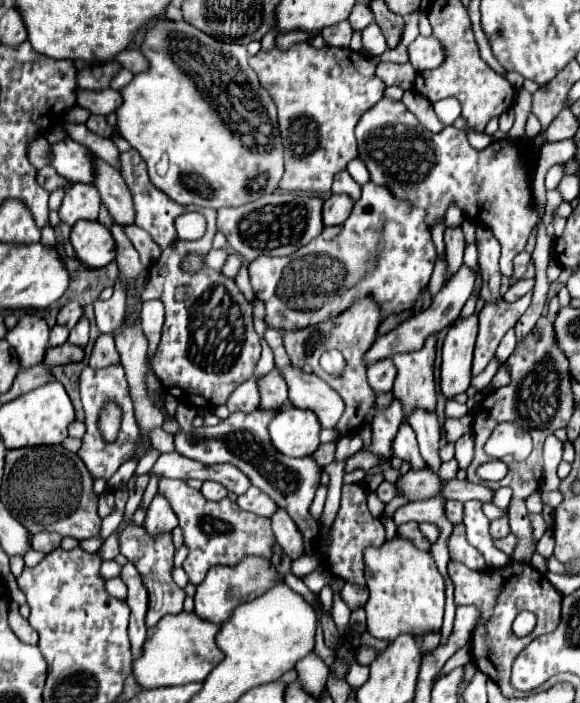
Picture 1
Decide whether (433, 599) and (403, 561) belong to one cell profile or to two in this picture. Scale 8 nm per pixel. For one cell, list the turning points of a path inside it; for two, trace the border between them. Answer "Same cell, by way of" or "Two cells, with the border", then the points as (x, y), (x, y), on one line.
Same cell, by way of (428, 591)

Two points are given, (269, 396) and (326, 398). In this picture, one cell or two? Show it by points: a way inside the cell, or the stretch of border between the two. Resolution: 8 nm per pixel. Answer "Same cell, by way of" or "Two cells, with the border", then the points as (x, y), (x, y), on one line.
Two cells, with the border (275, 368), (279, 372), (281, 372), (283, 380), (286, 382), (286, 385), (288, 386), (289, 406)

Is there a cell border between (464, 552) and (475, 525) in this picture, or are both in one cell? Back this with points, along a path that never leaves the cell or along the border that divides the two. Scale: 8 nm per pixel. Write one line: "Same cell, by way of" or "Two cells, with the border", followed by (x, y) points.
Two cells, with the border (463, 522), (463, 524), (465, 525), (466, 539), (470, 542), (470, 545), (473, 545), (484, 556), (486, 562), (485, 569)

